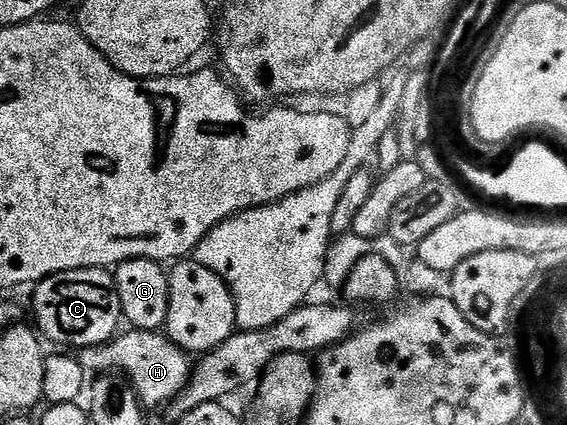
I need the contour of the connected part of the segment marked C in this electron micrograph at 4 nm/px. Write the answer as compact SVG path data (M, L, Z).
M83 268L59 272L36 283L33 290L33 318L42 339L54 342L57 348L98 346L110 342L122 325L119 292L112 273L105 268Z

